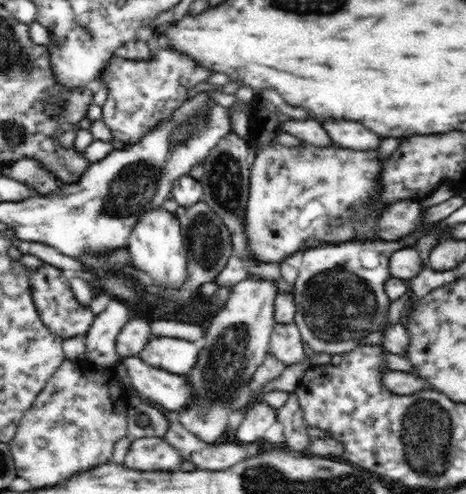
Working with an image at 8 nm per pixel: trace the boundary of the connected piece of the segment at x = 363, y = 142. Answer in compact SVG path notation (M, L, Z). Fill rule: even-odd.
M322 118L321 125L336 147L348 147L348 149L368 153L374 152L374 148L380 146L382 140L380 136L364 128L360 122Z

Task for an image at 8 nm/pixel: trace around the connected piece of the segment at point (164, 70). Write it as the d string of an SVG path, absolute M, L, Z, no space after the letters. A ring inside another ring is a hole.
M172 47L162 48L152 59L140 61L114 56L110 58L110 65L102 70L100 79L108 93L101 106L102 119L112 131L114 139L127 144L138 142L144 134L154 130L158 121L170 118L178 104L186 100L190 87L205 84L210 74L214 72Z

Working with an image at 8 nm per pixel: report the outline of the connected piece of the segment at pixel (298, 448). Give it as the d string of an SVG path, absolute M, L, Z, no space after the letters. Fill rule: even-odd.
M295 392L290 393L288 401L283 407L275 409L278 422L282 422L284 426L284 436L286 441L284 444L288 446L288 450L292 453L306 452L310 453L310 440L312 430L304 420L304 415Z

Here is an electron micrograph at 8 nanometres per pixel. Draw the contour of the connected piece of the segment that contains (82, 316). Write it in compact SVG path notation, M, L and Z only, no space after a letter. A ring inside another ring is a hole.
M42 264L34 269L34 273L29 275L30 289L34 285L34 304L38 309L38 314L41 315L42 321L57 334L59 338L74 338L74 335L85 336L97 317L90 307L80 305L74 293L70 289L69 277L60 268Z

